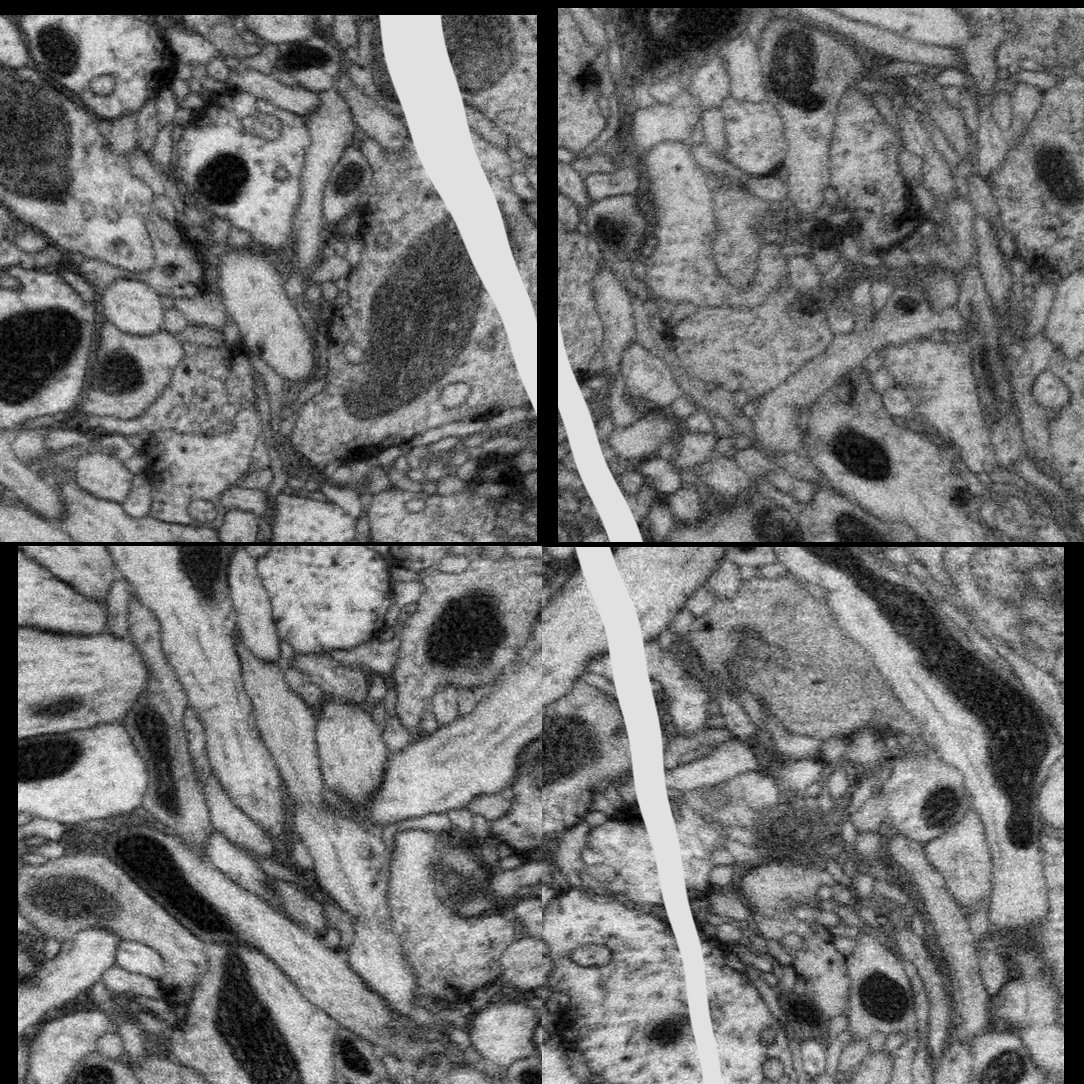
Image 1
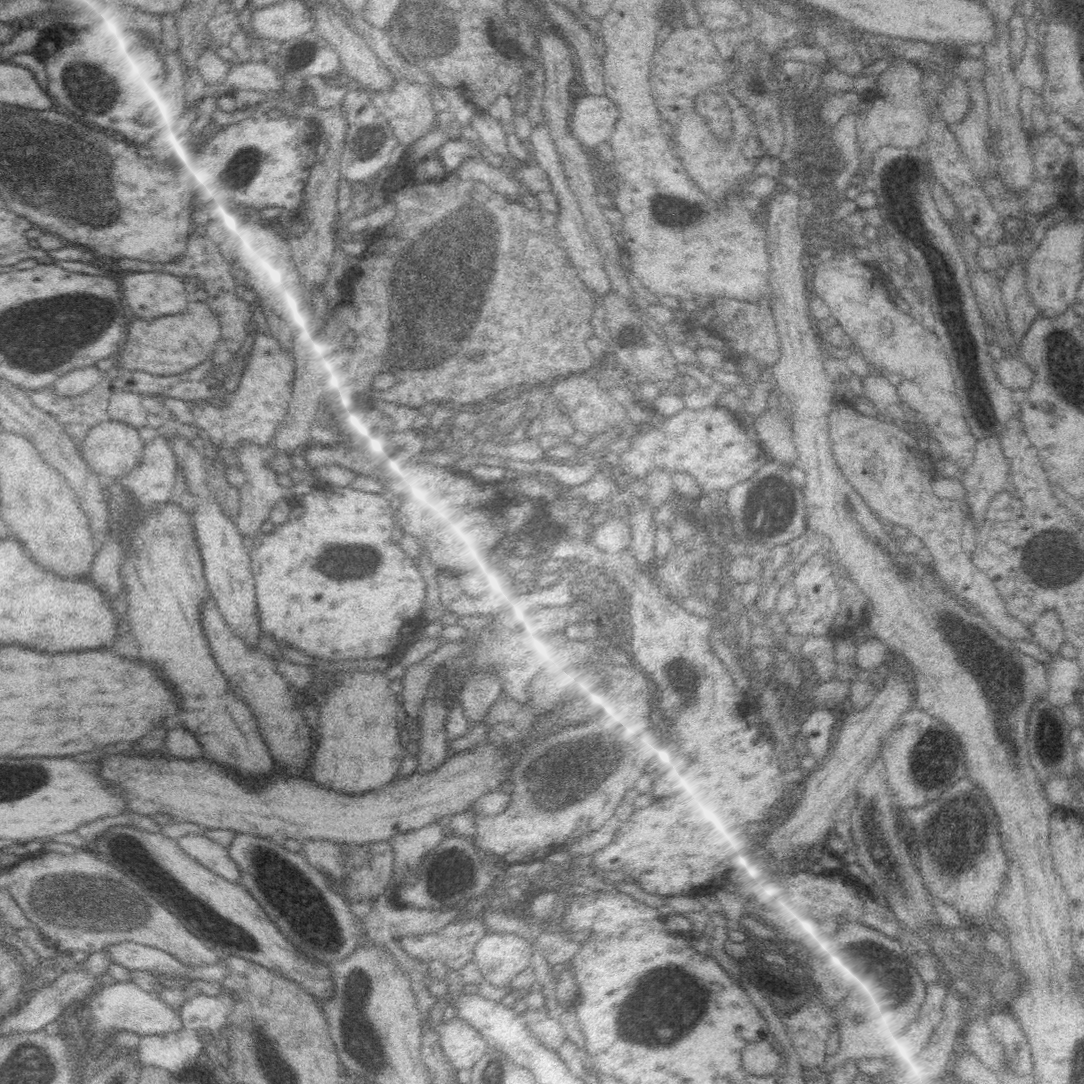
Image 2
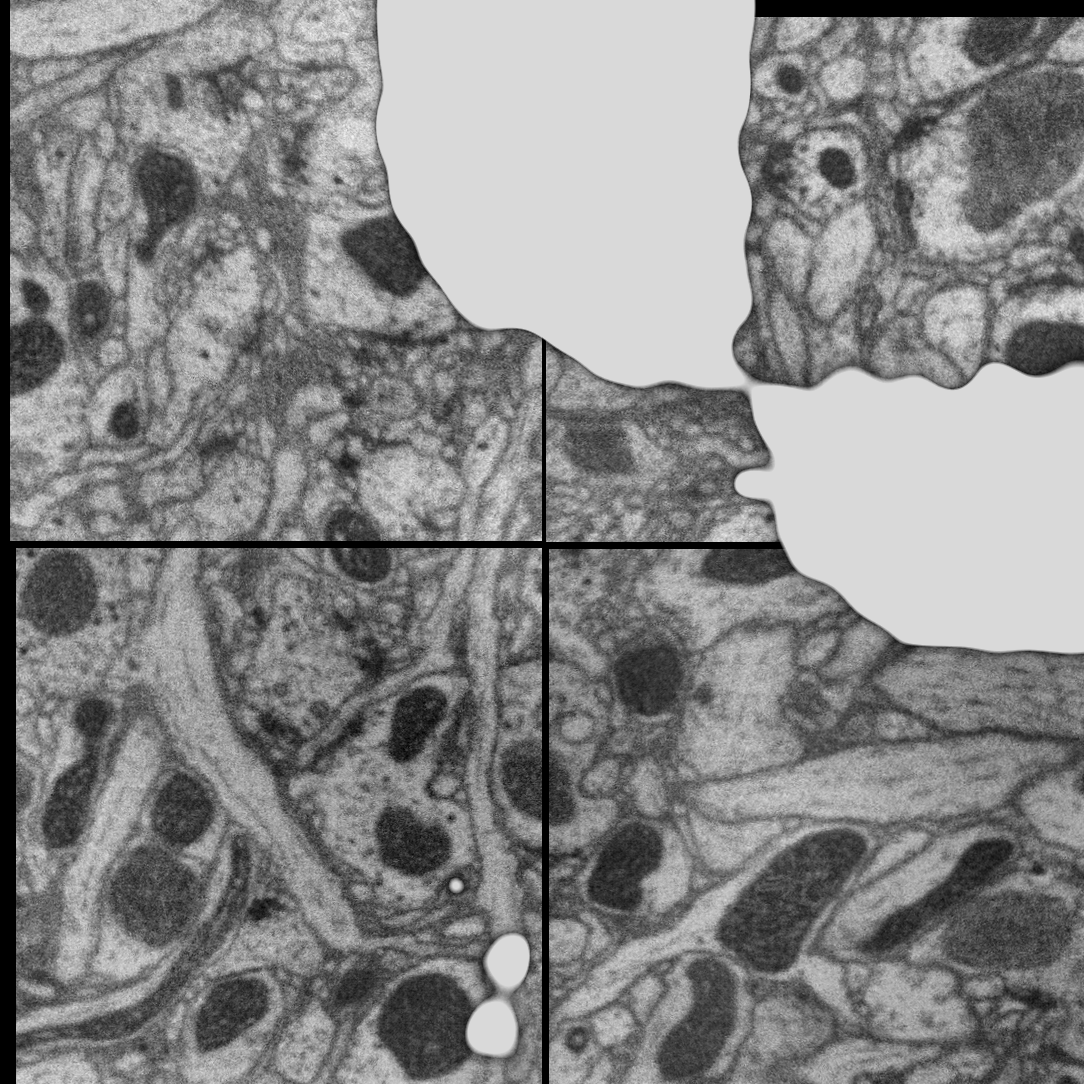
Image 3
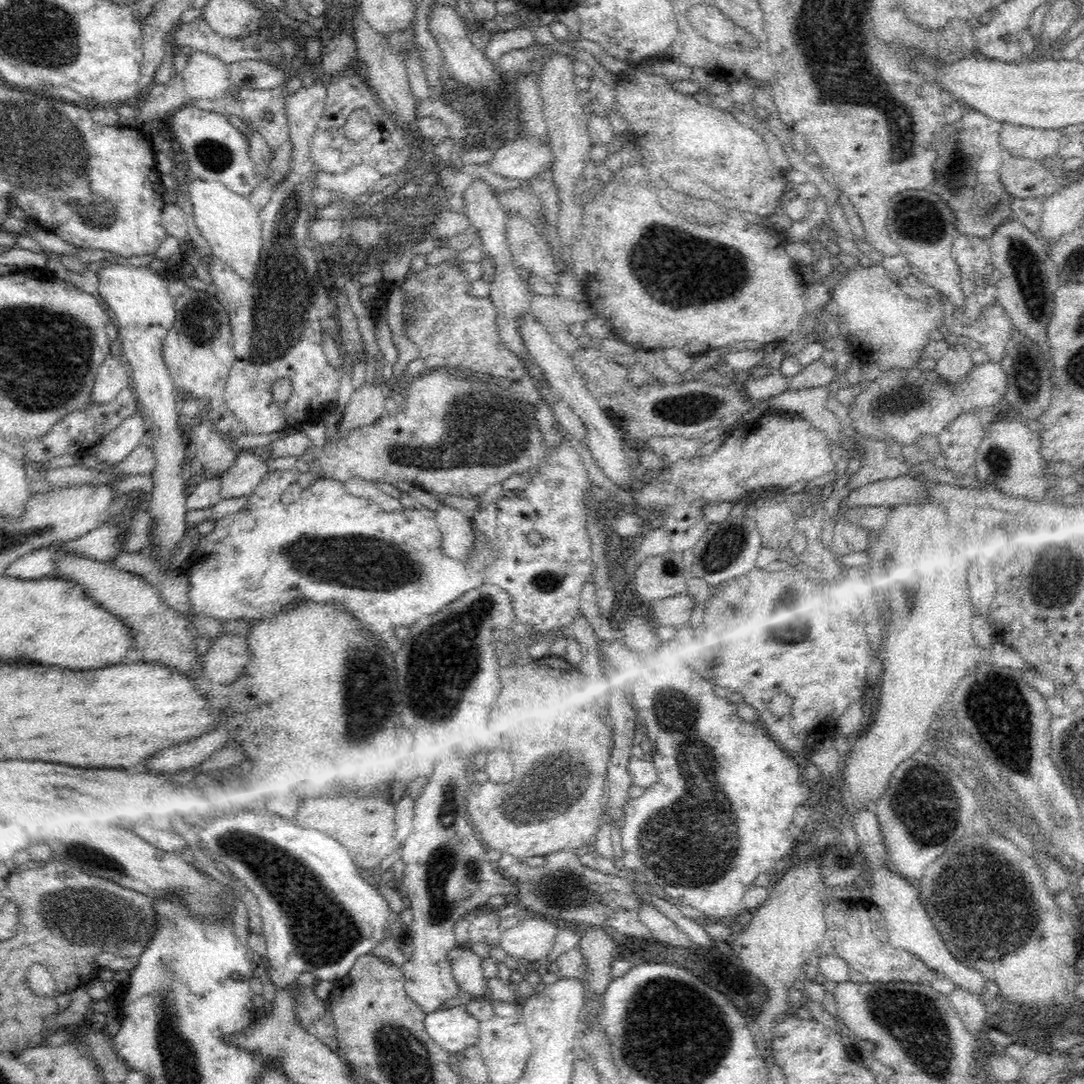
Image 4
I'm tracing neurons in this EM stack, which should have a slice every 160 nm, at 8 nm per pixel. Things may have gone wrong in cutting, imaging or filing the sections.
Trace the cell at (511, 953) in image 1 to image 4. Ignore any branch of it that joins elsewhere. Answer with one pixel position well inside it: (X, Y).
(533, 939)

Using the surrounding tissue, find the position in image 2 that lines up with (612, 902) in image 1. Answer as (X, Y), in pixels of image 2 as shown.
(627, 889)

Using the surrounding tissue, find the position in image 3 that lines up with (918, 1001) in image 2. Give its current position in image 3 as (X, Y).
(196, 1035)

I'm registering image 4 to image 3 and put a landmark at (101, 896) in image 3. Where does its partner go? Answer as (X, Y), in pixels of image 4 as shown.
(1030, 891)

